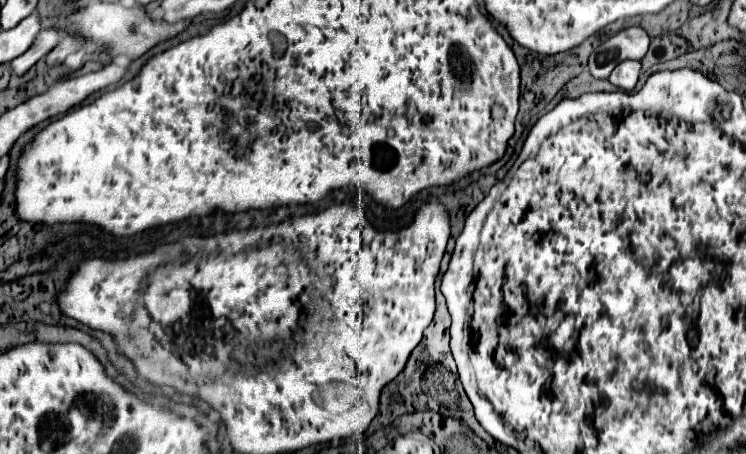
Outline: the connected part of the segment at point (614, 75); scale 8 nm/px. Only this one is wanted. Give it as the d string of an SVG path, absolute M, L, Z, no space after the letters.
M627 60L615 66L615 70L609 76L609 82L615 84L621 90L633 90L637 80L639 80L639 70L641 70L641 62L637 60Z

